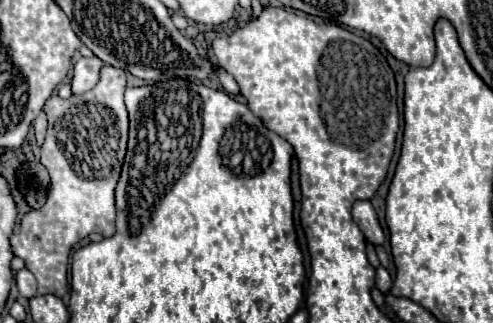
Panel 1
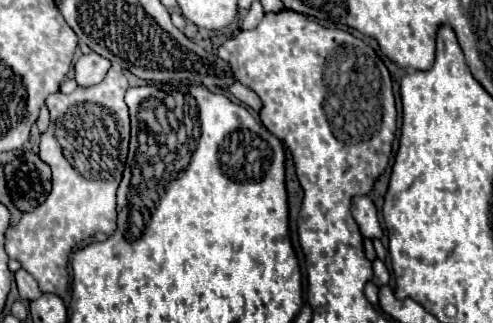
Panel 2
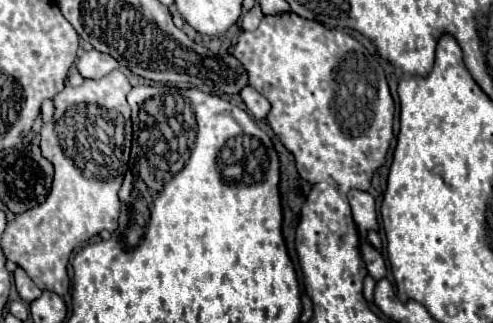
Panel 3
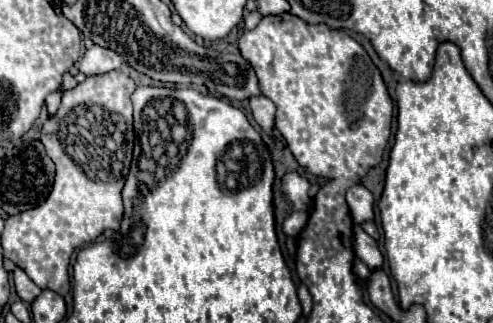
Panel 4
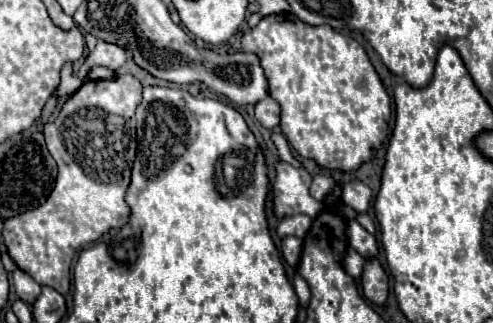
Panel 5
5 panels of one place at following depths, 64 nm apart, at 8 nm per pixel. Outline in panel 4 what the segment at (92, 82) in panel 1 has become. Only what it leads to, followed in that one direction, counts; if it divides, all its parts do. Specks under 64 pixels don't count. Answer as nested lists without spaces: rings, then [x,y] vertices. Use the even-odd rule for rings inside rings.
[[[94,46],[86,50],[86,54],[78,60],[78,70],[84,76],[94,76],[94,74],[106,74],[112,70],[118,70],[122,66],[122,56],[110,48]]]

